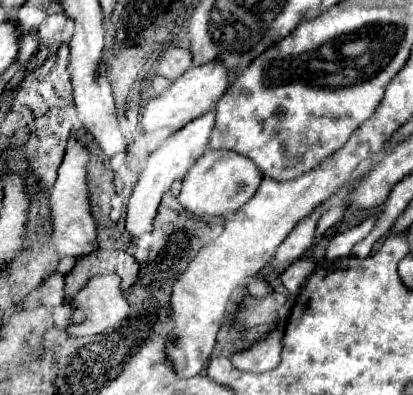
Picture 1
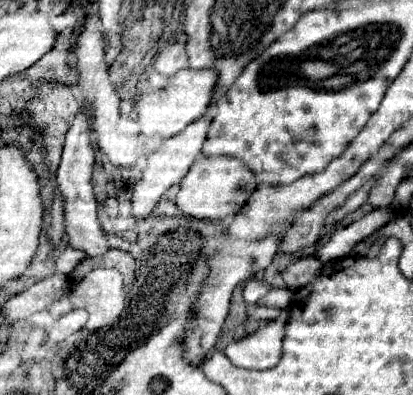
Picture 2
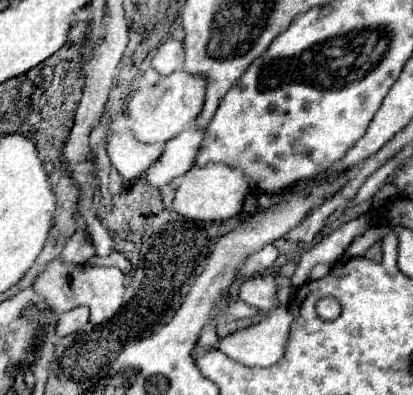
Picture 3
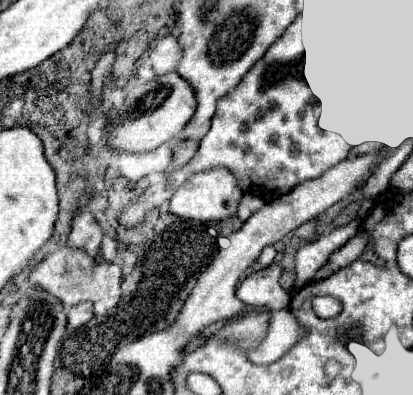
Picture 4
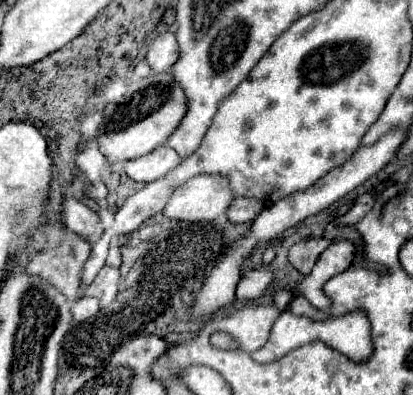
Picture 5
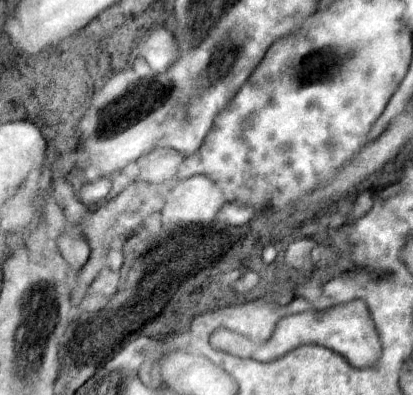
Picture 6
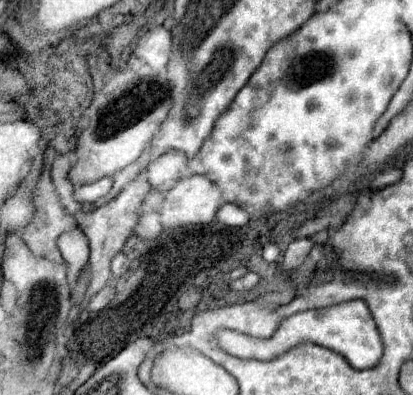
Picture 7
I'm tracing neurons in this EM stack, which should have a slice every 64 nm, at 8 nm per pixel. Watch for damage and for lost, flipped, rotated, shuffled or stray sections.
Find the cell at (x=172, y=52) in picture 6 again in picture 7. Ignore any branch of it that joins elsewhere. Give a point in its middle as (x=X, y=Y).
(x=154, y=49)

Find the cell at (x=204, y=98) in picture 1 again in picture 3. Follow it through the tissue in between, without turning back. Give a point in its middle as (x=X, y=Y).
(x=157, y=115)

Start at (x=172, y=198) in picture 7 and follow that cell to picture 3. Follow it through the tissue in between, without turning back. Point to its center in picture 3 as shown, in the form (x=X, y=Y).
(x=216, y=192)

